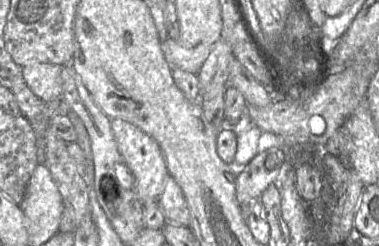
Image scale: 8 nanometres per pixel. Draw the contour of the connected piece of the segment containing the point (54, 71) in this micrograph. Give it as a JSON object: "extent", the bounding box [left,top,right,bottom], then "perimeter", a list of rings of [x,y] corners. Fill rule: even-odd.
{"extent":[22,63,62,102],"perimeter":[[[36,63],[22,67],[26,85],[43,102],[62,98],[62,65]]]}

